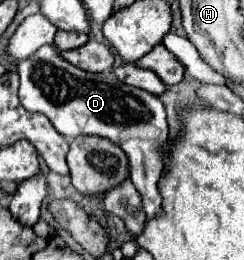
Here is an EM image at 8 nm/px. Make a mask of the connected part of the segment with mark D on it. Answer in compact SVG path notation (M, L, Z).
M50 45L38 49L28 61L18 65L20 75L20 103L28 111L44 113L58 133L68 139L78 135L98 135L114 141L124 149L132 167L132 181L142 197L146 217L160 217L162 205L158 203L158 179L164 163L160 145L168 139L168 123L162 101L138 87L126 85L116 79L114 71L88 73L68 61Z

